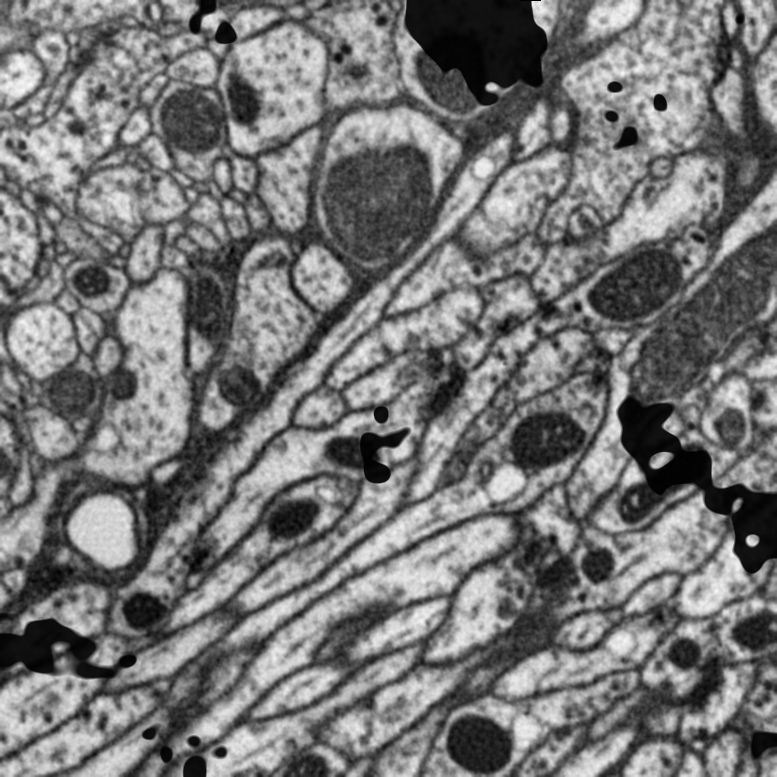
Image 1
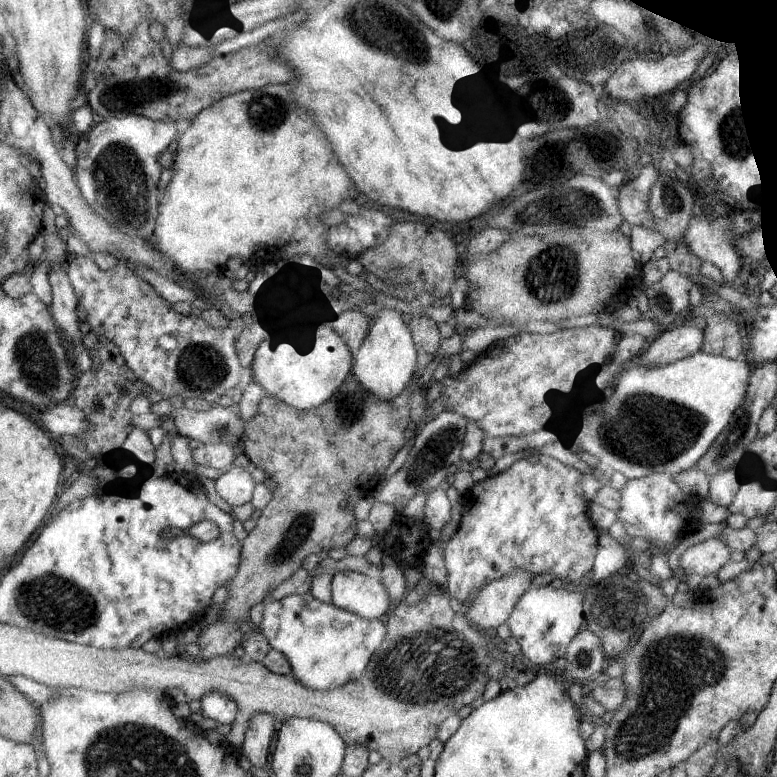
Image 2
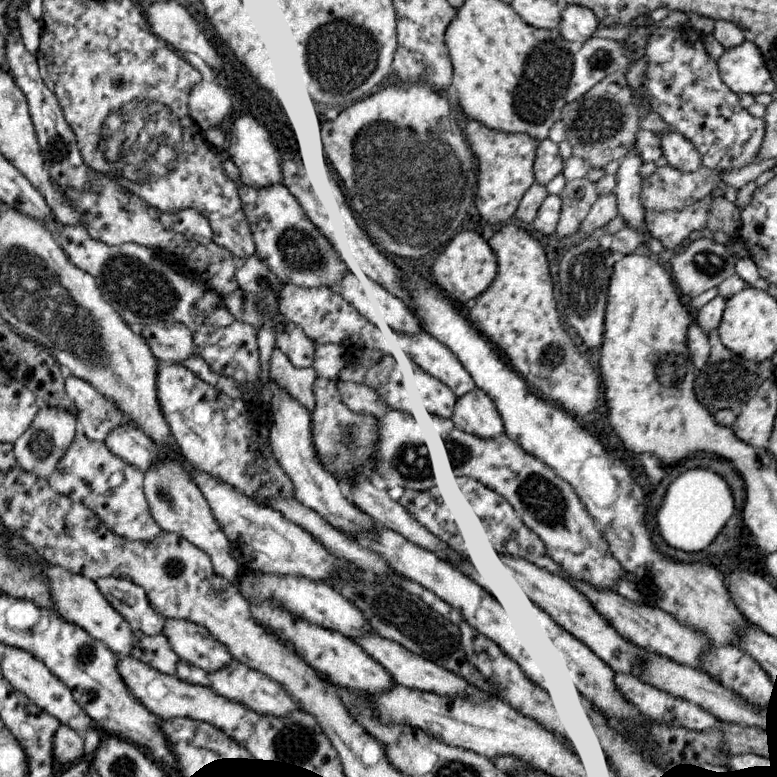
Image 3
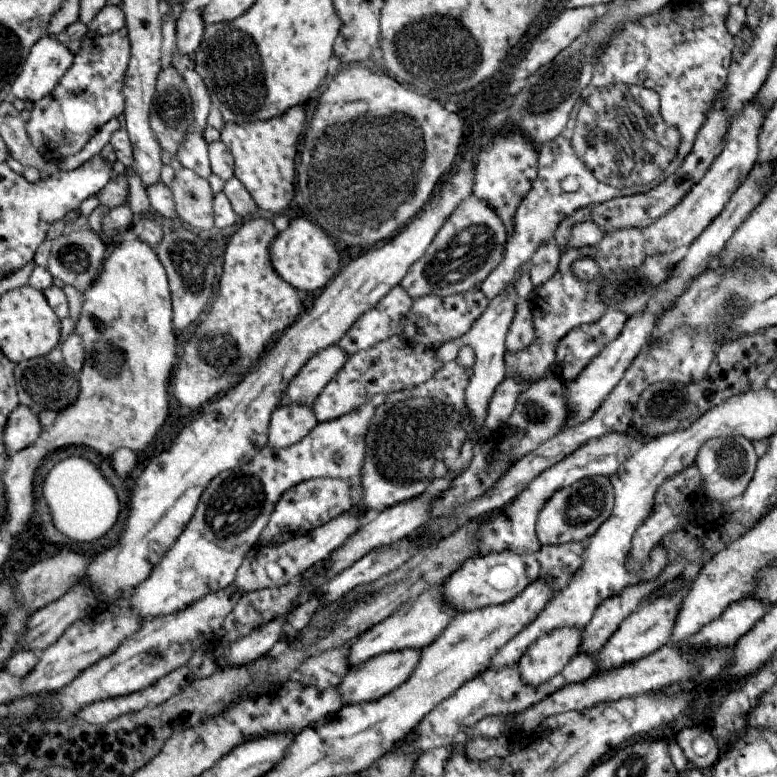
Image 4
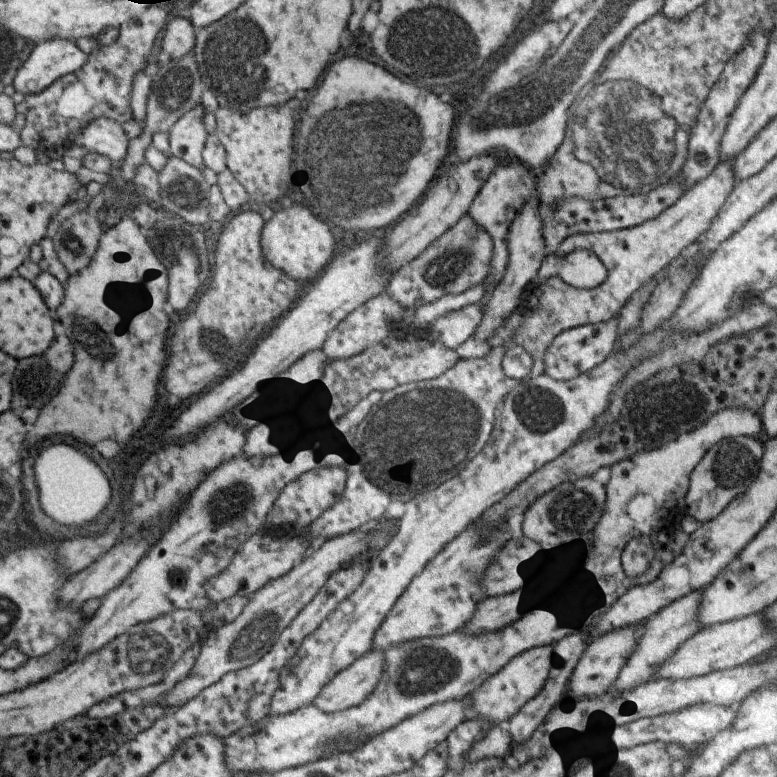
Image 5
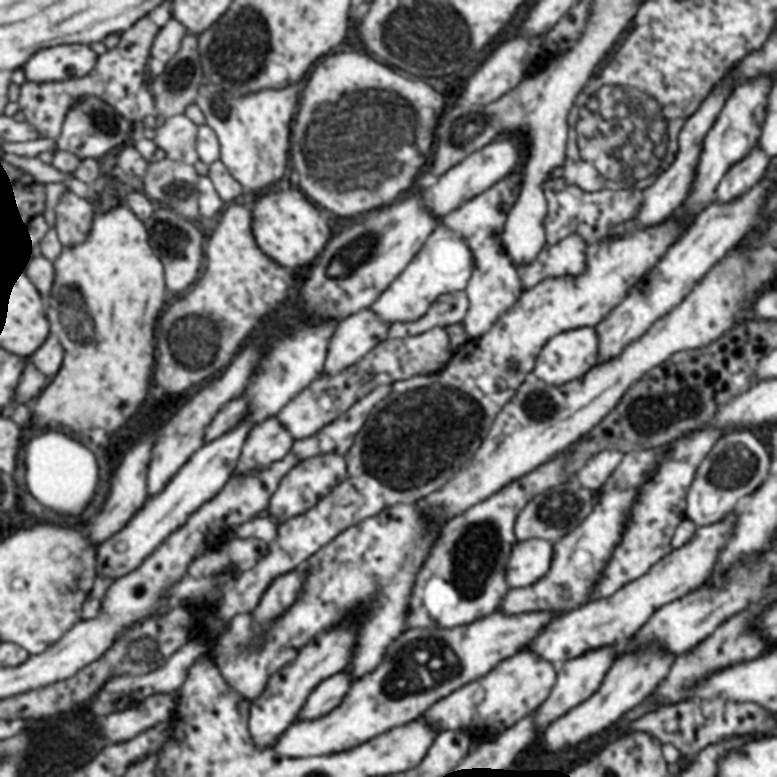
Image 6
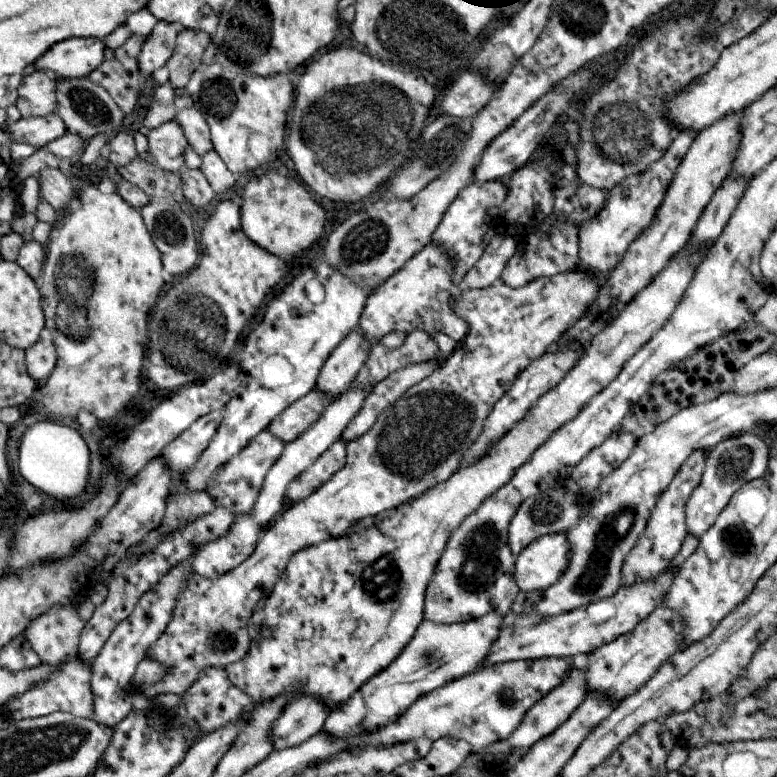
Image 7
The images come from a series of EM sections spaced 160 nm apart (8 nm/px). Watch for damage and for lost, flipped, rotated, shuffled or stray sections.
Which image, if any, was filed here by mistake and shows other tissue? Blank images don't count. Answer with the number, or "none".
2

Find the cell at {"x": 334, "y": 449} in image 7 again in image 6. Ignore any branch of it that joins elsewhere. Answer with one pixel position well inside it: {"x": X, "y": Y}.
{"x": 305, "y": 485}

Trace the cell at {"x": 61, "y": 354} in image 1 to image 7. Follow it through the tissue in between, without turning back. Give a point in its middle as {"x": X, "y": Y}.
{"x": 8, "y": 301}

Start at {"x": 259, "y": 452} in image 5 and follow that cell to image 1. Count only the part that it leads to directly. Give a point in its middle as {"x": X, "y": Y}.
{"x": 322, "y": 407}

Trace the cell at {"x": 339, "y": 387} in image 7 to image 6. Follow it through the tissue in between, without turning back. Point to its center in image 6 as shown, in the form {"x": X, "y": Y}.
{"x": 355, "y": 335}

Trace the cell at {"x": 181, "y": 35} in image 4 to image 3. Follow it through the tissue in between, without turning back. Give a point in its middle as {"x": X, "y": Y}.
{"x": 578, "y": 24}

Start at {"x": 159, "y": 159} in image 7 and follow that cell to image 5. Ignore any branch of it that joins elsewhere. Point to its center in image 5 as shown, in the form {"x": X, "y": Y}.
{"x": 187, "y": 138}

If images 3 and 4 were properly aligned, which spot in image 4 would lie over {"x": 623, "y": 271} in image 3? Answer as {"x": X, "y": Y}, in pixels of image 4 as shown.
{"x": 160, "y": 274}

